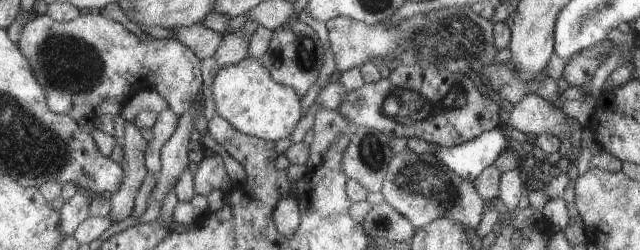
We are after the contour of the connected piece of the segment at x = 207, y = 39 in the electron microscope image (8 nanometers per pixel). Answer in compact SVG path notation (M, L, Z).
M199 23L190 27L176 27L171 30L174 33L172 39L176 39L184 46L191 48L201 63L206 58L213 56L215 48L218 48L219 42L223 37L223 35L217 35Z

